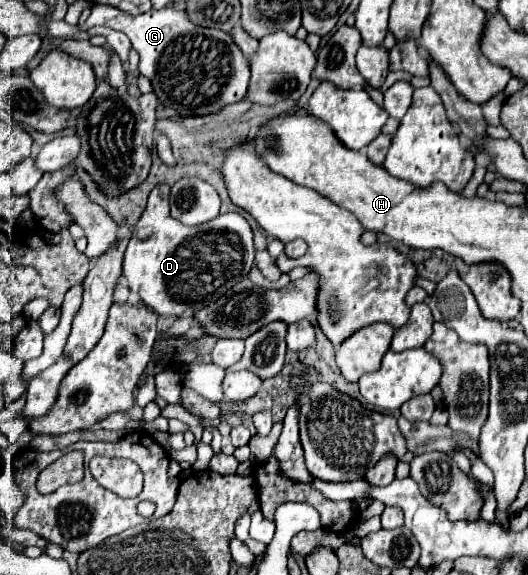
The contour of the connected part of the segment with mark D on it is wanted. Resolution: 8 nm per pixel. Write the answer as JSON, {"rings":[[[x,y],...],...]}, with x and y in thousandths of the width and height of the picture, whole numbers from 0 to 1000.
{"rings":[[[318,322],[288,329],[269,381],[254,395],[235,440],[235,482],[242,485],[246,506],[258,506],[284,537],[299,548],[337,555],[405,527],[462,485],[462,457],[470,478],[481,454],[481,423],[470,384],[451,370],[413,374],[379,395],[352,395],[330,384],[318,363],[318,336]]]}

